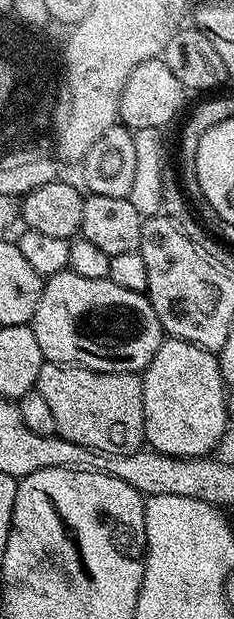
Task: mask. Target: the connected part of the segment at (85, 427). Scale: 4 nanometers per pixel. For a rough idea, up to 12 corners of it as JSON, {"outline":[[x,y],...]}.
{"outline":[[43,363],[57,436],[108,455],[143,448],[137,373]]}

